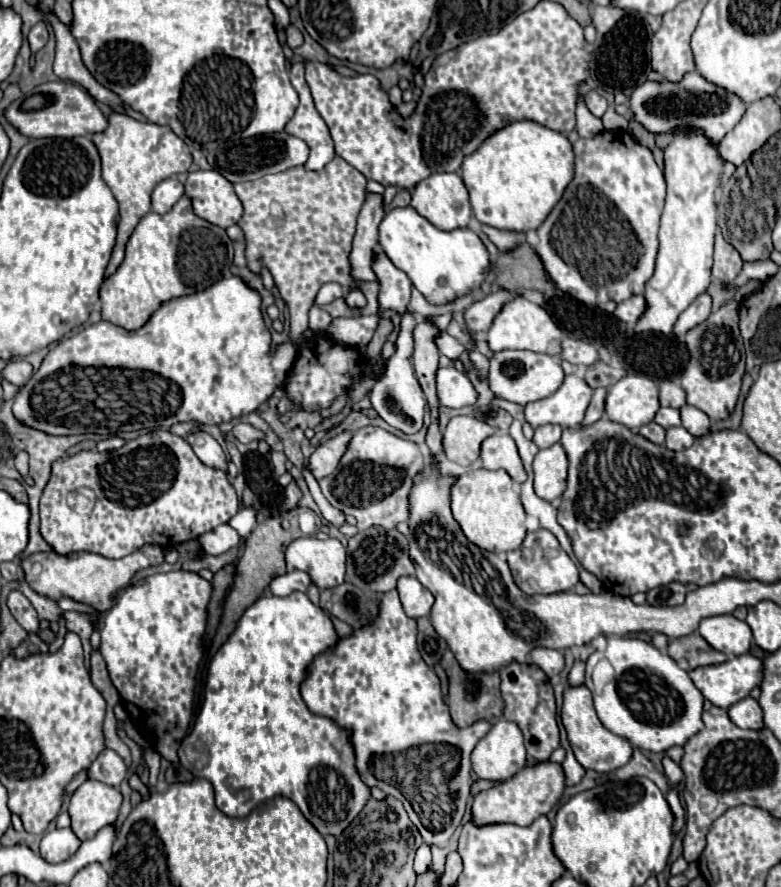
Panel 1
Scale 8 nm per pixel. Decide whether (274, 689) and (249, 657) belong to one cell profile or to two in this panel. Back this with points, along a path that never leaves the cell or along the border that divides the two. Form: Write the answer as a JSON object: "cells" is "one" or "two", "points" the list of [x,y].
{"cells":"one","points":[[268,687],[271,668],[258,654],[249,649]]}

